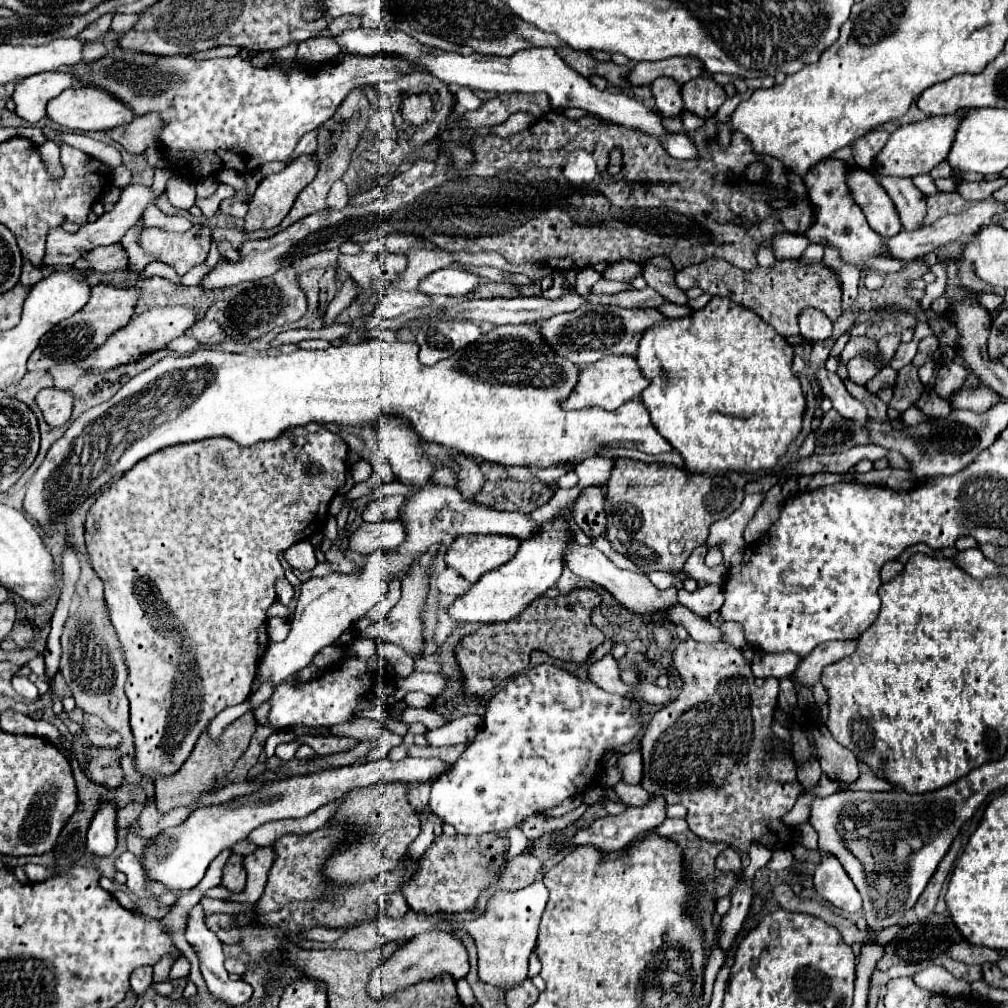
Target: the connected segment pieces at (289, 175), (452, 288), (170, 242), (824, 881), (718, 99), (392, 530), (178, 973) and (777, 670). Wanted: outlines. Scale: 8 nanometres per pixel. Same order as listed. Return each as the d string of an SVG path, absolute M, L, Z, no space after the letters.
M305 155L305 159L295 159L281 173L273 173L273 175L265 177L259 183L257 191L253 193L253 199L249 201L249 211L245 215L245 233L277 227L283 221L283 217L289 213L289 209L291 209L295 197L299 195L299 191L315 179L315 173L317 173L317 169L313 167L313 157Z
M445 267L431 273L425 281L421 281L419 291L427 295L449 295L449 297L465 297L479 285L479 277L467 269Z
M193 225L185 233L159 231L157 227L151 227L141 233L139 247L157 257L157 261L173 267L177 275L185 275L189 269L205 263L211 239L211 229L205 225Z
M821 853L823 859L815 869L813 875L813 885L817 893L833 903L835 907L847 911L847 913L857 913L861 909L861 895L855 889L853 881L845 873L843 865L835 859L835 855Z
M711 77L691 79L681 87L685 109L697 117L709 119L715 115L719 105L725 103L727 95L721 85L717 85Z
M385 521L385 523L363 523L349 539L349 547L359 553L373 553L381 547L397 547L405 541L405 523Z
M180 956L179 959L175 961L175 965L171 967L171 973L169 973L169 977L173 977L173 979L187 977L187 975L189 975L189 969L191 969L191 963L189 963L184 956Z
M757 649L753 655L753 675L761 677L761 679L789 677L795 671L795 667L799 665L799 661L801 661L801 657L791 651L763 653Z

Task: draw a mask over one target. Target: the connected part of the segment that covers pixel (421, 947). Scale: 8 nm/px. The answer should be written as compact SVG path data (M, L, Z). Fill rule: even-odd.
M425 931L409 939L403 947L399 947L389 959L385 959L369 977L369 983L365 987L367 995L373 999L385 999L397 991L403 991L409 985L421 983L425 979L437 979L439 975L451 975L455 981L465 979L469 973L467 963L467 951L461 945L457 937L443 931Z

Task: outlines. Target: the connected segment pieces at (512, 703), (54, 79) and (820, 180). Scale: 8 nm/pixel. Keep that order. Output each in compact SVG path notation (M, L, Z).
M537 665L533 669L529 669L525 675L515 677L513 681L509 681L499 693L495 693L487 705L487 713L483 717L483 727L479 729L479 733L475 735L475 739L467 745L467 749L463 751L463 755L445 771L441 773L433 783L431 783L431 799L429 805L431 809L449 825L453 825L457 829L457 833L461 835L483 835L483 833L507 833L511 827L521 827L523 821L531 815L543 813L545 809L553 809L557 805L561 805L565 799L569 797L577 797L581 795L591 783L595 783L595 777L599 777L603 773L603 757L609 751L621 751L627 749L643 731L645 725L645 717L639 713L641 705L633 699L615 695L615 693L607 693L601 687L597 687L593 681L581 681L579 677L575 677L573 673L555 667L555 665Z
M67 69L47 71L47 73L33 75L29 79L23 79L21 83L17 83L17 89L13 93L15 113L33 125L41 117L45 117L47 113L45 107L53 97L77 85L79 85L79 75Z
M825 159L825 161L813 165L803 175L803 185L809 191L809 201L811 201L811 207L813 207L815 221L801 235L807 237L813 243L825 243L825 245L837 249L841 261L859 267L859 271L869 271L869 269L885 271L885 273L899 271L901 263L895 261L889 255L887 239L877 235L869 227L863 211L853 203L853 199L849 199L849 191L845 187L845 167L847 165L849 163L835 161L835 159Z

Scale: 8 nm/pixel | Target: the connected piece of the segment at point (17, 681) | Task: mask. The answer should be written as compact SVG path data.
M15 677L15 679L13 679L13 689L17 691L17 695L21 695L21 697L27 699L27 701L39 699L37 687L35 687L27 677Z

